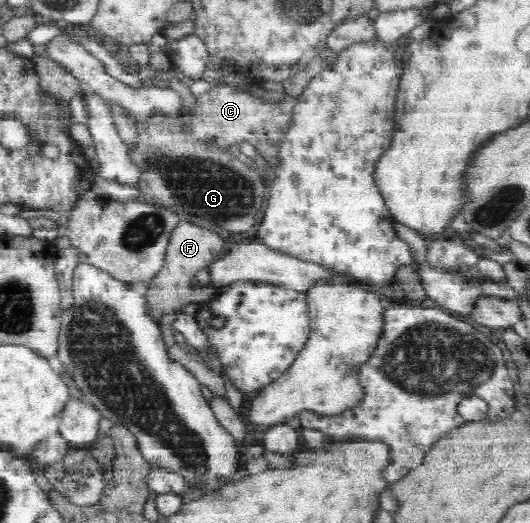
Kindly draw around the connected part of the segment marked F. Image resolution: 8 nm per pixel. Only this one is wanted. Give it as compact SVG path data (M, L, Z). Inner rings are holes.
M184 220L179 221L170 232L161 268L148 282L147 292L143 296L148 318L158 322L163 316L176 314L189 304L200 305L212 299L212 295L218 291L217 287L193 286L191 281L199 269L218 259L218 253L224 249L224 245L224 240L218 234L208 229L200 229L195 224L190 225Z

